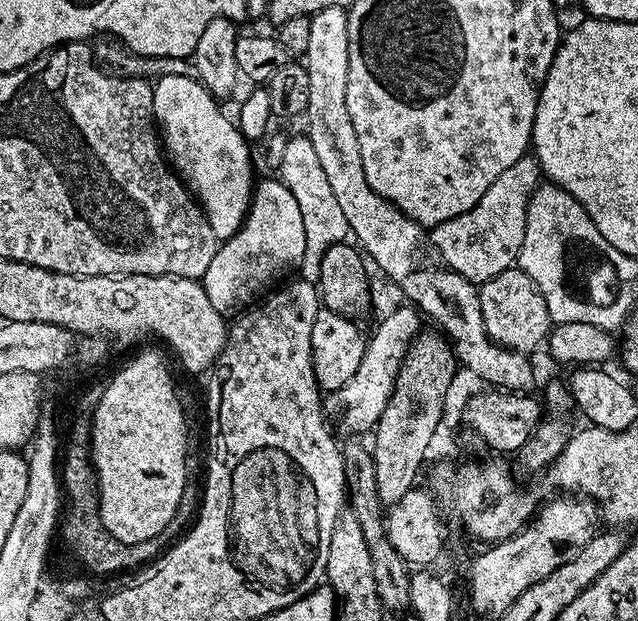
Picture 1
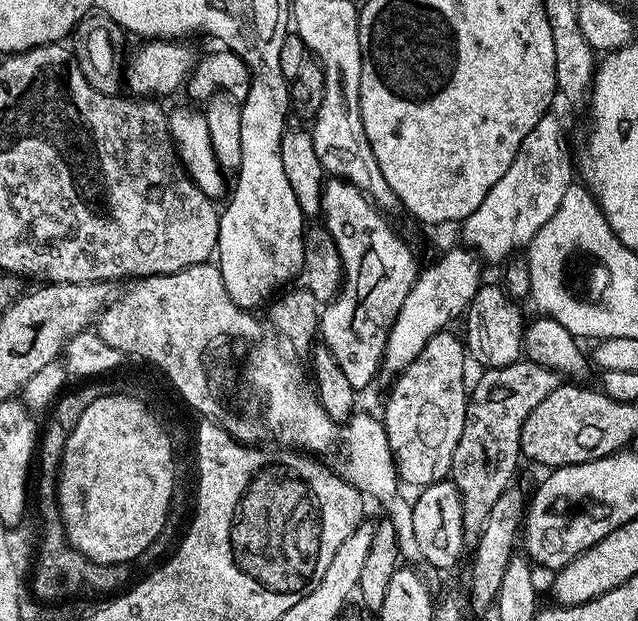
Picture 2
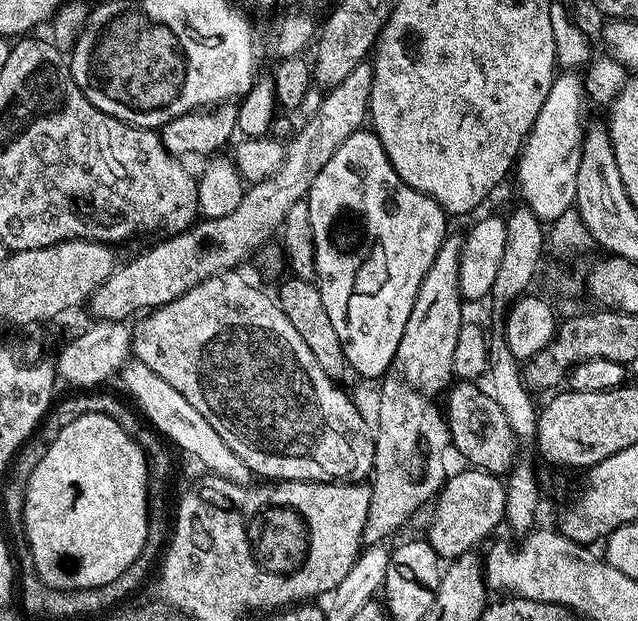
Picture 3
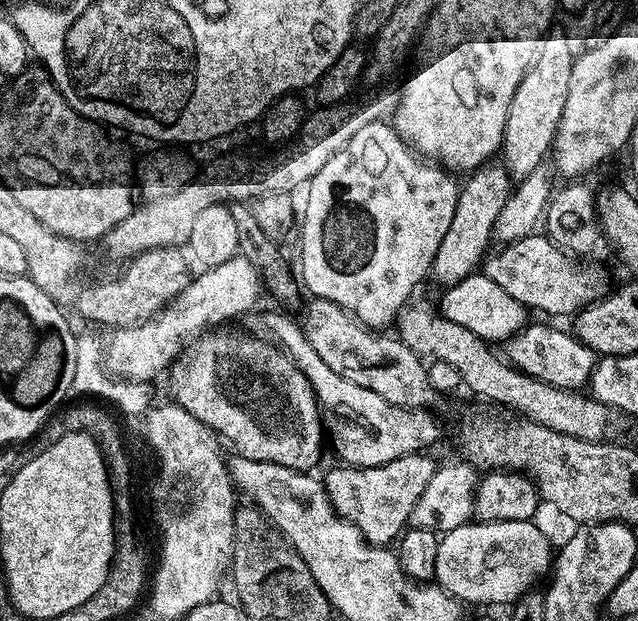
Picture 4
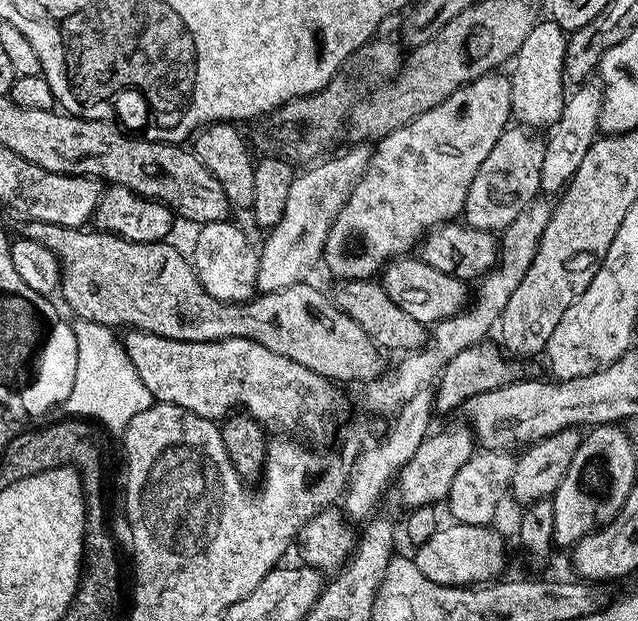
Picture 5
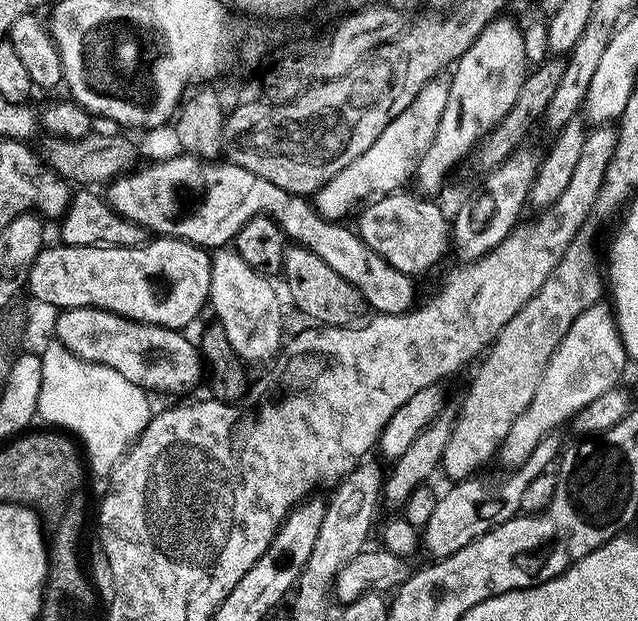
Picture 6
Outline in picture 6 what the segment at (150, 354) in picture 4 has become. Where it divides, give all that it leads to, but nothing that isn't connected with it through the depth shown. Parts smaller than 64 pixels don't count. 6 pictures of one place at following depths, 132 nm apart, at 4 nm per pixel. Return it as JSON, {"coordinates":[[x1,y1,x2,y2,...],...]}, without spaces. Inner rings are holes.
{"coordinates":[[442,74,426,82,419,90,418,98,414,98,414,102,410,102,410,106,406,106,406,110,402,110,402,114,398,114,398,118,394,118,390,126,382,130,382,134,378,134,374,146,370,146,370,150,366,150,362,158,354,158,354,162,350,162,346,170,334,174,334,178,330,178,326,186,315,192,316,211,328,220,340,222,348,218,344,216,351,217,365,202,401,191,407,185,404,183,413,177,416,163,422,158,438,130,442,110,449,98,450,84,451,81]]}

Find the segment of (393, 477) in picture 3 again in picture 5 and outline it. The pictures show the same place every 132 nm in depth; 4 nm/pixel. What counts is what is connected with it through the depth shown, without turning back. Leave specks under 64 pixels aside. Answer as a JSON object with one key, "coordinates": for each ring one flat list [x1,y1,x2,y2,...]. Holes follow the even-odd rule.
{"coordinates":[[509,126,494,142,494,150,486,154,482,166,478,166,478,174,474,174,474,182,470,182,470,190,466,194,466,202,462,213,463,223,483,232,499,233,522,210,526,210,532,201,541,195,540,179,542,178,542,158,544,157,543,135,524,126]]}

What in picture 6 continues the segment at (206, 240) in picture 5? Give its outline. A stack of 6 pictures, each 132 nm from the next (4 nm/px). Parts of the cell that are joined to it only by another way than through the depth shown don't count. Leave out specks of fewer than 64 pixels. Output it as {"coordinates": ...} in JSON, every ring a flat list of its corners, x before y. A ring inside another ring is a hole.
{"coordinates":[[220,250,212,256,212,269,210,270,210,294,208,295,210,301,210,308,216,311,215,319,220,323,222,328,226,332,226,338,229,339,230,346,236,351,239,358,243,363,251,364,250,362,266,362,269,363,275,359,276,353,280,351,282,347,282,336,280,340,280,300,276,297,276,288,271,279,262,274,255,272,250,266,246,266,246,262,242,262,242,258,235,250]]}

